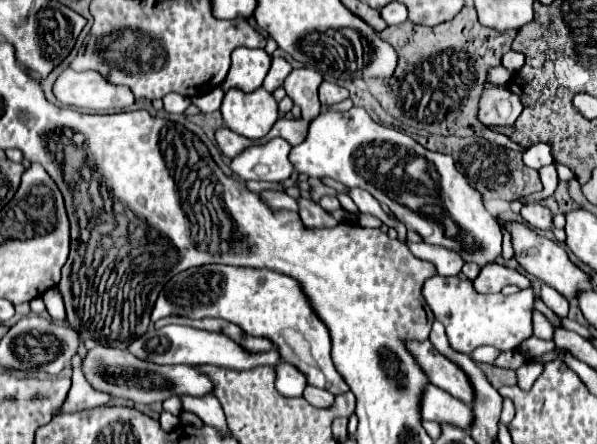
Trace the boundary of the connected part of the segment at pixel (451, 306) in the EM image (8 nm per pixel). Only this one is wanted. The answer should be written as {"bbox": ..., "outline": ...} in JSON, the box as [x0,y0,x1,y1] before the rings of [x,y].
{"bbox":[422,275,532,355],"outline":[[[436,275],[426,281],[422,295],[426,297],[426,303],[432,309],[434,317],[444,325],[448,341],[456,351],[470,355],[478,345],[492,345],[508,351],[532,335],[532,285],[514,295],[478,293],[466,279]]]}

